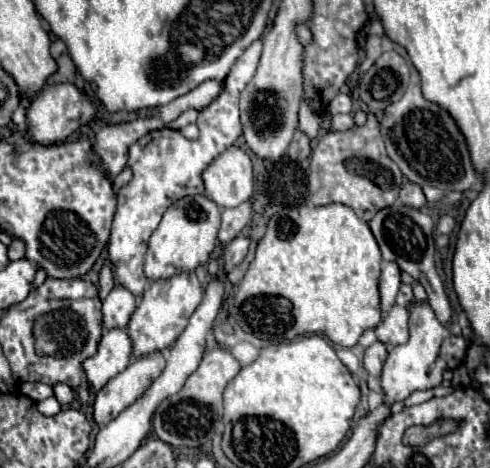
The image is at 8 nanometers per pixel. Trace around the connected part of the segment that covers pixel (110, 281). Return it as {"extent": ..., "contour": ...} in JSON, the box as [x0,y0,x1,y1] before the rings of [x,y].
{"extent":[98,262,116,300],"contour":[[[106,262],[100,270],[100,282],[98,282],[98,290],[100,290],[100,298],[104,300],[108,296],[108,292],[114,288],[116,280],[114,280],[114,272],[112,272],[112,266],[110,262]]]}

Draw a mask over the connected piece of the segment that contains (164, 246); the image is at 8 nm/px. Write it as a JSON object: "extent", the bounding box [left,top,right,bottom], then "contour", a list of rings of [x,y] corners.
{"extent":[146,196,220,278],"contour":[[[184,196],[174,202],[162,216],[158,228],[152,232],[146,252],[146,278],[170,278],[180,272],[196,270],[200,264],[206,264],[214,246],[220,228],[220,210],[208,196]]]}

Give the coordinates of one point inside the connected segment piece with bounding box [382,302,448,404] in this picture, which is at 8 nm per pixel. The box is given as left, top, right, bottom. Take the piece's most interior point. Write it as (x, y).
(407, 369)

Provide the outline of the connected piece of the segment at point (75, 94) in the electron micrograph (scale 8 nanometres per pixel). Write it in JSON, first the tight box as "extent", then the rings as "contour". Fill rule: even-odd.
{"extent":[28,84,96,144],"contour":[[[52,84],[50,88],[46,86],[30,104],[28,108],[28,122],[30,122],[30,132],[28,138],[30,142],[38,144],[52,144],[54,140],[64,140],[70,136],[74,130],[80,128],[80,120],[92,120],[96,116],[96,106],[88,100],[86,92],[78,90],[74,84]]]}

